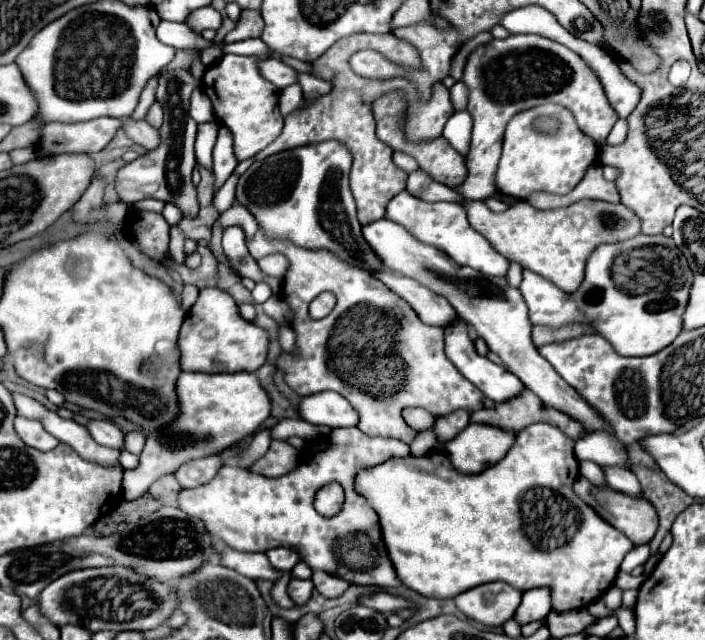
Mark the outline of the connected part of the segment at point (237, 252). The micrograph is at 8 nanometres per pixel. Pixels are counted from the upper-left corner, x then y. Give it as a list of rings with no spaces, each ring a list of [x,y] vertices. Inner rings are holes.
[[[227,227],[225,233],[223,233],[223,253],[233,269],[233,273],[239,277],[239,279],[253,279],[255,283],[267,283],[274,294],[278,295],[282,289],[282,279],[269,277],[265,275],[257,261],[249,255],[247,251],[247,245],[245,245],[245,233],[241,227]]]

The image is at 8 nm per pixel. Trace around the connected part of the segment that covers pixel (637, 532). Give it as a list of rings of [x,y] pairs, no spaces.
[[[579,477],[575,483],[573,483],[573,491],[591,507],[595,509],[595,513],[605,519],[609,525],[613,525],[615,529],[623,531],[635,545],[641,545],[641,543],[649,543],[657,531],[657,511],[655,507],[645,499],[645,501],[633,501],[633,497],[625,497],[617,491],[611,491],[609,493],[597,493],[597,489],[593,489],[593,485],[589,485],[583,477]]]

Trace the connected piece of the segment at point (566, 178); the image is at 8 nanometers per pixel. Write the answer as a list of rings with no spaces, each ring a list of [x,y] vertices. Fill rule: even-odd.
[[[555,103],[531,107],[527,111],[513,115],[505,127],[503,155],[497,169],[497,189],[501,189],[501,193],[515,197],[519,201],[525,201],[535,191],[565,195],[577,185],[577,181],[581,181],[585,169],[593,165],[595,159],[597,159],[597,145],[593,143],[593,139],[581,133],[581,129],[577,129],[575,117],[569,109]],[[539,115],[557,117],[559,131],[555,135],[537,133],[531,123]]]

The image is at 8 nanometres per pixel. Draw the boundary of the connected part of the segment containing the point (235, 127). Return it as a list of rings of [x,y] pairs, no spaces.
[[[223,55],[215,65],[211,65],[203,75],[203,91],[211,99],[215,115],[223,125],[233,133],[235,139],[235,157],[245,161],[265,149],[279,133],[284,119],[279,111],[279,89],[269,83],[261,71],[259,63],[269,57],[241,57],[241,55]]]

